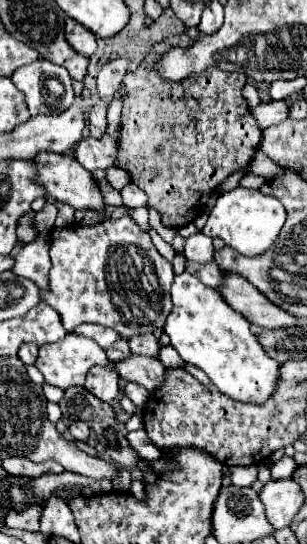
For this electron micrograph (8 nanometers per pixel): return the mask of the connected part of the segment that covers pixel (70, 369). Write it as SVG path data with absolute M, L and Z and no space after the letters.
M67 334L63 340L59 340L55 344L41 346L37 362L35 362L35 366L43 374L45 382L51 384L51 386L57 386L61 390L67 390L71 386L83 386L89 368L93 368L97 364L99 366L109 364L109 360L105 356L105 350L99 348L99 344L95 344L95 340L85 338L85 336L75 336L75 334Z

